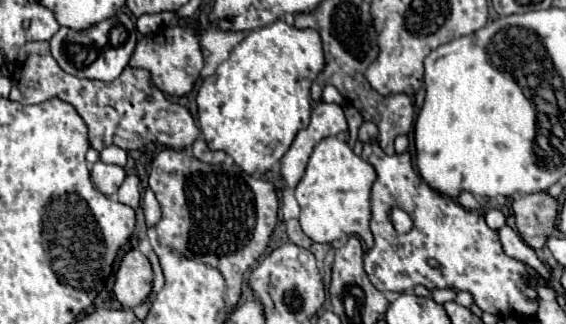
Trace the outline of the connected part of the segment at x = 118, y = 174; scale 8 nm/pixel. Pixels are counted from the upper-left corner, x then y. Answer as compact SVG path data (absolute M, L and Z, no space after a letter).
M97 161L91 167L91 181L95 189L101 191L103 195L115 195L123 179L125 179L125 171L119 165L107 165L103 161Z

